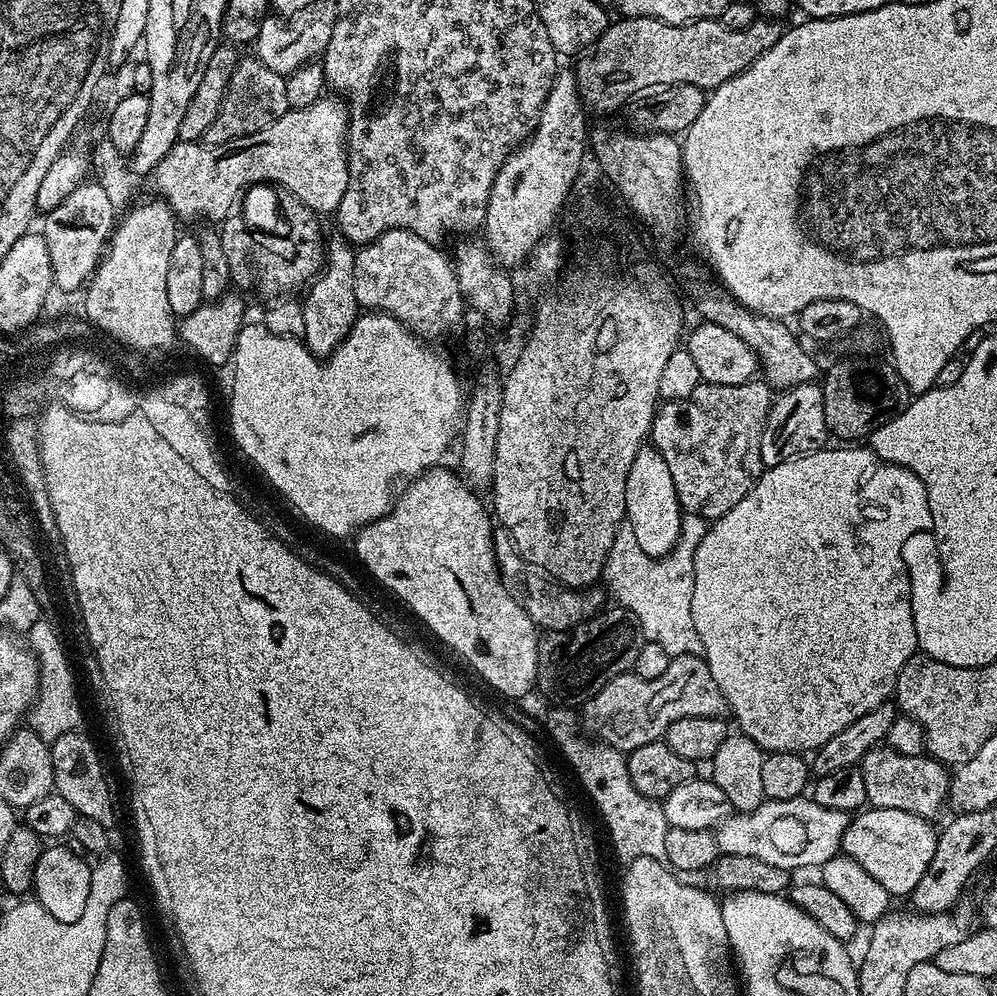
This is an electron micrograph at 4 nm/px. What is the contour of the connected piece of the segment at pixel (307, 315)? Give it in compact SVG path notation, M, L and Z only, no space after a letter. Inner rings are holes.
M329 235L326 240L326 263L315 279L307 285L308 293L302 296L302 319L306 325L302 343L317 358L331 356L332 351L346 338L346 334L350 334L357 316L361 315L362 309L354 294L355 257L353 245L343 236Z

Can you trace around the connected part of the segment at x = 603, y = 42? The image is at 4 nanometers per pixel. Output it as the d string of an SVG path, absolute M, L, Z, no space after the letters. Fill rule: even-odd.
M625 16L609 23L601 36L575 61L576 85L580 103L589 113L612 112L616 107L627 105L638 90L646 86L663 84L689 84L705 90L711 90L730 82L742 70L746 70L759 56L766 54L780 35L785 32L785 25L776 18L757 18L746 30L730 30L726 25L714 20L693 20L690 24L667 24L655 18L645 16Z

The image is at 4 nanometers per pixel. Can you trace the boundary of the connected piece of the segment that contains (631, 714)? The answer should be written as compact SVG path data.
M697 654L671 657L666 672L653 680L643 680L634 671L608 680L583 705L582 724L589 733L596 732L592 734L599 743L627 754L646 742L663 740L670 722L678 722L678 718L723 717L727 712L728 703L714 682L714 674L710 674L708 661Z

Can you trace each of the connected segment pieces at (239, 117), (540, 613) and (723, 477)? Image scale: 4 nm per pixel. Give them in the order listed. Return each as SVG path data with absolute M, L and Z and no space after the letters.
M257 58L250 60L241 59L236 66L238 74L233 74L234 86L230 92L230 98L222 102L222 110L218 112L218 118L214 118L210 130L206 130L203 143L209 146L232 146L237 142L253 136L261 128L273 124L278 118L282 118L284 112L289 111L286 102L286 79L283 75L274 73L269 66Z
M496 526L492 529L492 549L496 555L500 577L504 579L509 592L524 605L524 609L537 629L566 632L578 624L583 624L585 620L591 620L605 607L605 593L603 591L600 593L598 587L592 586L587 590L565 590L559 583L549 579L540 569L527 564L518 554L516 543L508 537L508 531L502 527Z
M753 378L745 384L734 386L702 382L694 390L694 394L690 394L690 398L666 400L657 407L656 417L652 419L650 444L669 468L676 497L684 512L698 514L703 520L711 522L722 518L722 514L738 506L738 502L742 502L742 498L750 494L760 473L765 469L760 453L762 430L766 426L773 399L773 389L763 379Z

